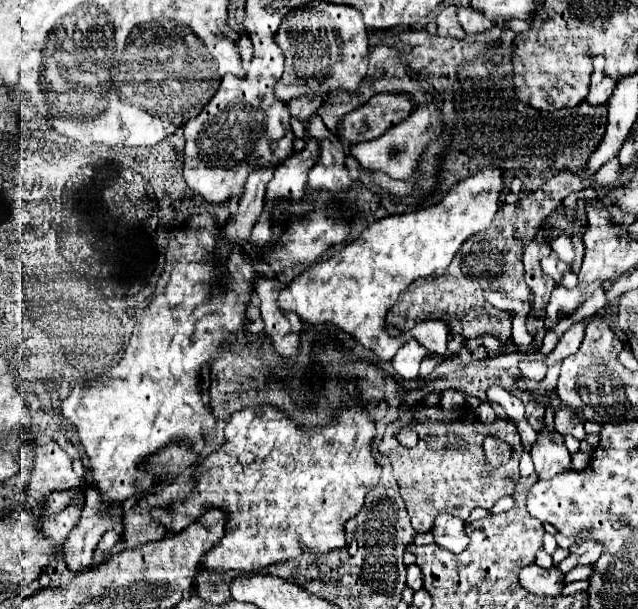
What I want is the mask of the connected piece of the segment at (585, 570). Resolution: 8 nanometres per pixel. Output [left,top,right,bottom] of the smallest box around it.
[564,565,593,583]

